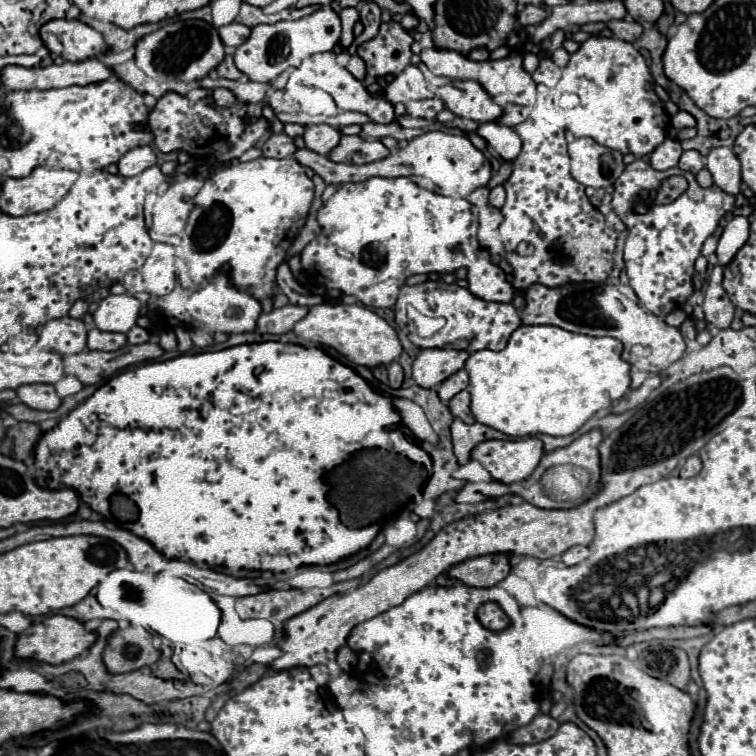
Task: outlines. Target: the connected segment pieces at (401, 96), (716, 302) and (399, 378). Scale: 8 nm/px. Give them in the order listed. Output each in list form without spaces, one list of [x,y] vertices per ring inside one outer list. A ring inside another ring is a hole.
[[[408,65],[400,75],[396,75],[386,87],[386,99],[396,103],[406,103],[410,99],[430,99],[434,93],[428,87],[428,81],[422,77],[422,71],[414,65]]]
[[[708,283],[706,293],[704,293],[704,315],[706,321],[718,329],[726,329],[730,327],[732,319],[734,319],[734,311],[736,307],[730,303],[726,291],[722,285],[716,283]]]
[[[392,363],[388,367],[388,385],[392,389],[400,389],[402,387],[402,381],[404,381],[404,375],[402,375],[402,367],[398,363]]]

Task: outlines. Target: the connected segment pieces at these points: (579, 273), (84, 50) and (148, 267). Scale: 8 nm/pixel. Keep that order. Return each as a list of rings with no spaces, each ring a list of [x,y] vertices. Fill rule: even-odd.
[[[540,59],[540,67],[532,73],[532,79],[542,83],[537,85],[533,114],[514,127],[520,139],[524,139],[524,145],[522,153],[514,159],[510,179],[504,183],[506,203],[502,207],[504,223],[500,225],[500,239],[506,247],[506,261],[514,269],[512,287],[516,291],[522,291],[534,283],[546,287],[586,281],[602,283],[612,271],[618,233],[606,225],[604,215],[592,207],[584,187],[570,175],[568,145],[582,137],[568,133],[566,111],[578,105],[578,97],[558,89],[560,77],[562,69],[552,59]],[[520,241],[534,245],[534,253],[530,257],[516,255],[516,245]]]
[[[78,19],[48,21],[40,29],[40,37],[50,53],[72,63],[98,57],[106,51],[106,41],[102,39],[102,33],[94,31],[90,25]]]
[[[156,243],[150,257],[142,267],[146,291],[150,295],[162,297],[168,295],[176,285],[176,267],[174,267],[174,247],[166,243]]]

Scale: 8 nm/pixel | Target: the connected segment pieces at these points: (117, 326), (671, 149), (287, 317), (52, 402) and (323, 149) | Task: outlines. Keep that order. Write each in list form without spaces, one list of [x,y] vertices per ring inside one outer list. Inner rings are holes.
[[[108,295],[100,301],[94,317],[94,325],[100,331],[128,333],[140,315],[140,301],[134,295]]]
[[[668,137],[662,145],[656,147],[656,151],[650,155],[650,165],[656,171],[666,171],[678,165],[678,159],[682,157],[682,147],[676,139]]]
[[[286,305],[282,309],[272,309],[270,313],[262,313],[258,319],[258,331],[260,333],[272,333],[272,335],[282,335],[292,331],[294,323],[298,319],[306,317],[308,307],[296,307],[296,305]]]
[[[22,385],[16,389],[18,399],[36,411],[56,411],[62,399],[56,395],[54,385]]]
[[[330,125],[306,127],[306,131],[302,135],[306,149],[320,153],[320,155],[328,155],[340,143],[340,137],[342,137],[340,129],[330,127]]]

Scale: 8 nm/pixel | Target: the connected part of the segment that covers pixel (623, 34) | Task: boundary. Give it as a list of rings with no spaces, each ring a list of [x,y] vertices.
[[[624,19],[610,21],[608,29],[612,29],[614,37],[618,37],[622,41],[628,41],[628,43],[634,43],[642,35],[642,25],[636,23],[636,21],[624,21]]]

